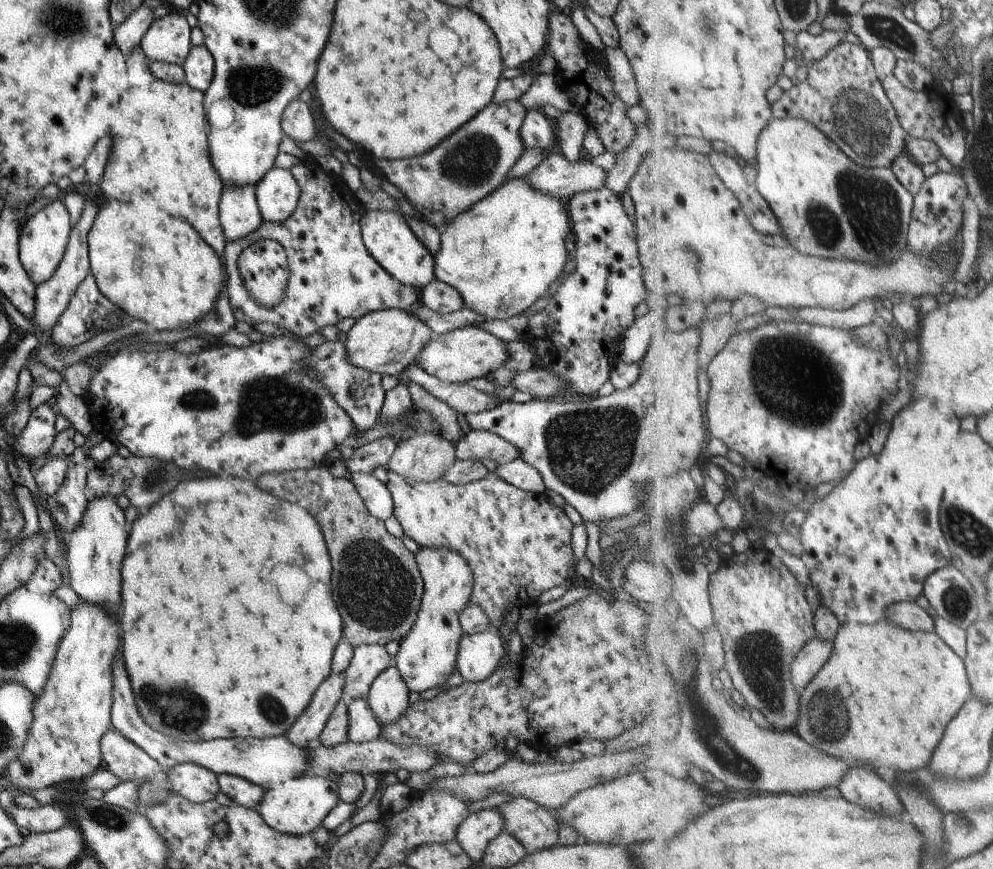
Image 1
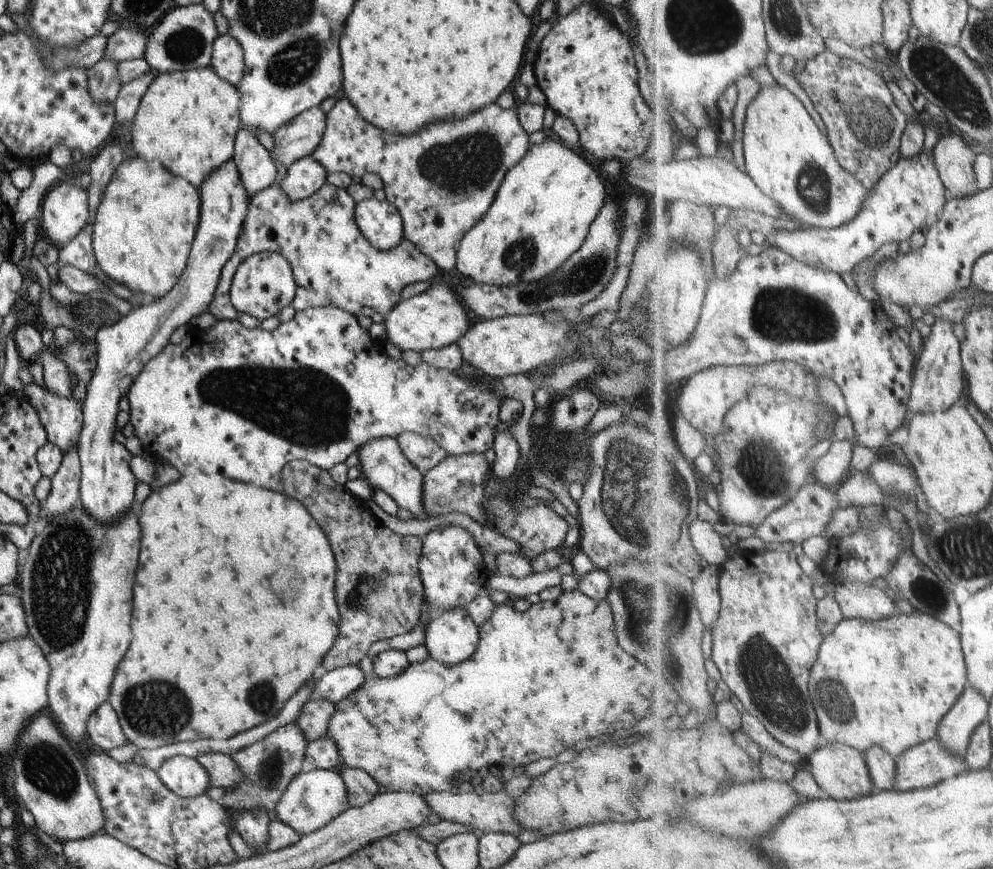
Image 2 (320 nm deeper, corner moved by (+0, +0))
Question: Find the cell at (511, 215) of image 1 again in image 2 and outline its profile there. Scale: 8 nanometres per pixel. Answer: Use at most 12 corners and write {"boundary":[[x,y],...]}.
{"boundary":[[561,141],[530,144],[456,245],[478,285],[540,279],[604,194]]}

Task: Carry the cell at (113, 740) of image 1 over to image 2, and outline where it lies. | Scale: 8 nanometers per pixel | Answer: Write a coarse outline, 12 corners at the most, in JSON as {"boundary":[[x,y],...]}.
{"boundary":[[107,701],[86,718],[85,732],[104,753],[127,742]]}

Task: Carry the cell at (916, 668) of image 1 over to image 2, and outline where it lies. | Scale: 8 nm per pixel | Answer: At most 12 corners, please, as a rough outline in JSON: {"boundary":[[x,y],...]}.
{"boundary":[[843,619],[809,690],[822,744],[896,758],[969,688],[960,632]]}

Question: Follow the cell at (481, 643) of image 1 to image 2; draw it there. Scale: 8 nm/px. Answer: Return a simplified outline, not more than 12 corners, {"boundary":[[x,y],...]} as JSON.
{"boundary":[[465,607],[432,614],[424,626],[428,656],[444,665],[474,651],[478,627]]}

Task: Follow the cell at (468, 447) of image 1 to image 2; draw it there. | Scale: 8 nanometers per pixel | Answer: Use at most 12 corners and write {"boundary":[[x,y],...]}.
{"boundary":[[483,453],[446,455],[422,474],[427,517],[489,526]]}

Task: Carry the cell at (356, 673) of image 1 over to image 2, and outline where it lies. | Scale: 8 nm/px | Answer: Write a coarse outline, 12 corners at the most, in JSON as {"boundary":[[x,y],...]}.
{"boundary":[[358,665],[325,671],[314,698],[335,704],[365,680]]}

